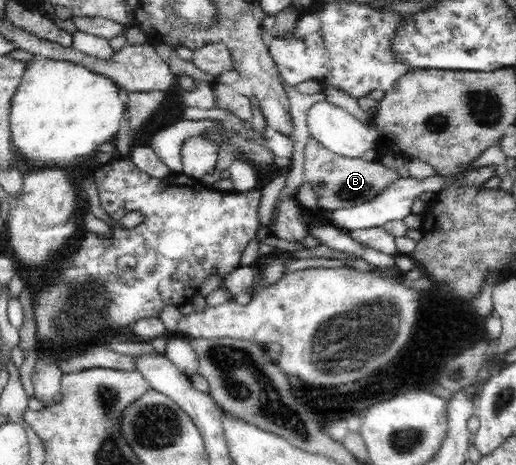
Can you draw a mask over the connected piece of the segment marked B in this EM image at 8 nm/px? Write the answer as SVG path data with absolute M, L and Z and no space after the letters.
M308 134L304 156L304 178L318 195L318 207L324 210L335 211L370 202L382 191L386 191L395 180L402 177L394 169L382 164L379 159L373 161L348 159L331 153L310 134Z

